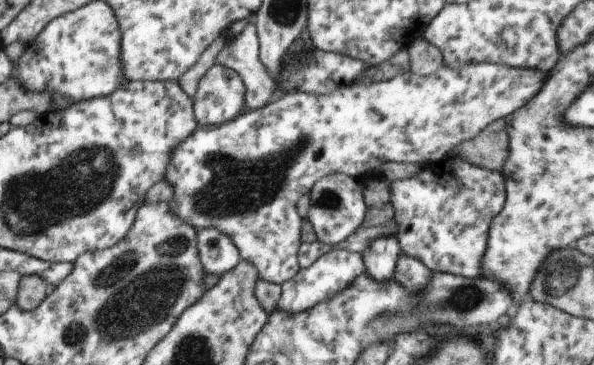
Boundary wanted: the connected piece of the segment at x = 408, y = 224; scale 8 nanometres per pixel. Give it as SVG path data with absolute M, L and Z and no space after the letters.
M448 153L438 162L424 165L424 170L411 178L396 180L389 185L389 202L395 209L397 240L404 254L418 258L433 272L444 272L465 278L478 278L487 248L489 225L500 214L507 198L505 177L500 170L489 170Z

